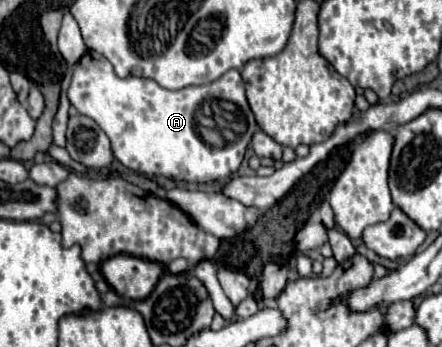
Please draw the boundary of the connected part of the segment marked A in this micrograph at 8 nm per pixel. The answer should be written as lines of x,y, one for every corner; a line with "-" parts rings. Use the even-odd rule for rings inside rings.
87,50
75,64
67,96
79,114
93,118
109,136
113,156
145,176
175,176
187,182
229,180
257,130
239,70
229,70
211,84
165,90
151,78
119,78
107,58

